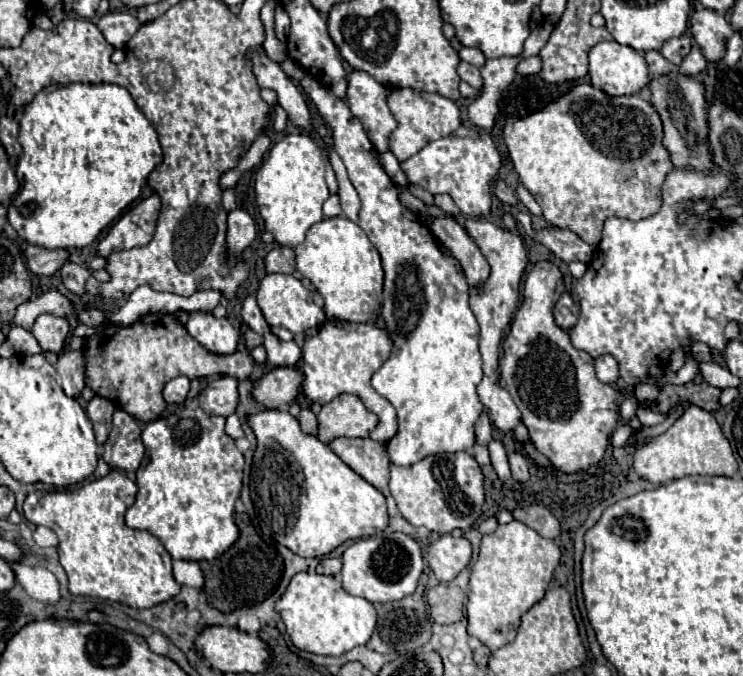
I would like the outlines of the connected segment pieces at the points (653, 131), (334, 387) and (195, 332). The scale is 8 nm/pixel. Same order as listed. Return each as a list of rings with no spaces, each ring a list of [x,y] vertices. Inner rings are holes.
[[[578,81],[568,93],[550,101],[544,109],[520,117],[508,115],[504,143],[520,183],[542,207],[544,219],[552,227],[574,231],[590,245],[598,245],[606,219],[644,219],[660,209],[660,187],[672,169],[668,151],[662,147],[662,121],[656,109],[638,95],[610,97],[586,81]]]
[[[330,319],[320,327],[320,331],[314,337],[306,339],[304,343],[304,357],[300,365],[300,369],[304,371],[302,391],[310,401],[320,405],[332,401],[336,395],[342,395],[342,393],[358,395],[362,403],[378,417],[378,425],[370,433],[370,437],[374,441],[386,443],[396,433],[396,427],[398,427],[396,411],[382,395],[378,395],[372,389],[370,377],[374,375],[374,371],[382,367],[382,363],[390,357],[390,353],[392,353],[392,339],[386,329],[378,325],[370,325],[370,323],[356,325],[348,321]]]
[[[190,313],[186,331],[210,353],[230,355],[238,345],[238,331],[226,319],[214,319],[212,313]]]

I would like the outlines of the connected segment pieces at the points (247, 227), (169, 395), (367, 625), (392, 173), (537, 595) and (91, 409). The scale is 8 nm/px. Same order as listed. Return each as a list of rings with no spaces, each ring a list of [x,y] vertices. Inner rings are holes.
[[[236,207],[228,213],[228,251],[240,255],[256,237],[254,219],[242,209]]]
[[[184,375],[174,377],[164,387],[166,403],[184,403],[184,399],[188,395],[188,389],[190,389],[190,379],[188,377],[184,377]]]
[[[296,573],[284,591],[284,595],[276,601],[276,611],[280,613],[286,631],[290,635],[290,641],[300,649],[316,655],[342,655],[344,651],[350,651],[358,645],[366,645],[372,637],[374,625],[376,625],[376,609],[370,601],[362,597],[352,597],[342,589],[342,583],[338,577],[318,575],[318,573]]]
[[[390,151],[380,153],[380,165],[382,165],[382,169],[388,173],[388,177],[390,177],[398,187],[408,187],[408,181],[404,179],[404,173],[400,171],[400,163],[398,163],[398,159],[396,159]]]
[[[522,521],[498,525],[490,535],[482,537],[478,561],[472,565],[470,593],[466,603],[468,633],[480,639],[490,651],[496,651],[516,637],[522,613],[538,603],[560,565],[560,547],[552,539],[540,537]]]
[[[94,395],[94,399],[88,403],[86,415],[94,425],[94,433],[96,433],[98,443],[104,443],[104,439],[108,437],[108,431],[112,429],[114,411],[116,411],[116,405],[110,399],[104,399],[100,395]]]

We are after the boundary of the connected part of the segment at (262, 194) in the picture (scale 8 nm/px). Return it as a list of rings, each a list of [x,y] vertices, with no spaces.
[[[292,133],[278,141],[270,155],[256,171],[256,203],[266,229],[280,245],[296,247],[304,241],[306,231],[324,219],[322,203],[328,199],[328,187],[324,179],[326,161],[322,149],[308,133]]]

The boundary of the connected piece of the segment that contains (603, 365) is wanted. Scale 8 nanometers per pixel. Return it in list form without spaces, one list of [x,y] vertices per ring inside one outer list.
[[[602,355],[596,359],[596,375],[602,383],[616,383],[618,379],[618,363],[612,355]]]

